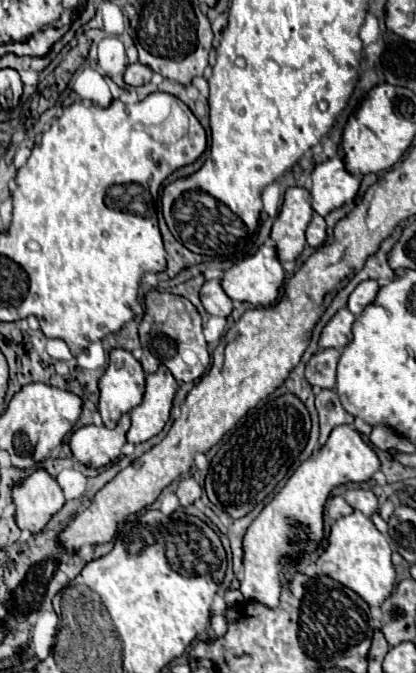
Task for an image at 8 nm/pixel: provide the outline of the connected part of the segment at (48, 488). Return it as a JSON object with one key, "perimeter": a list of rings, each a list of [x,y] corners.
{"perimeter":[[[38,468],[28,478],[12,488],[12,500],[16,504],[16,524],[22,530],[40,532],[52,514],[64,506],[64,494],[58,482]]]}

